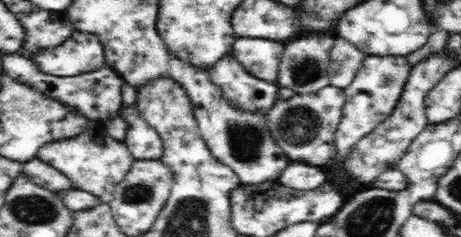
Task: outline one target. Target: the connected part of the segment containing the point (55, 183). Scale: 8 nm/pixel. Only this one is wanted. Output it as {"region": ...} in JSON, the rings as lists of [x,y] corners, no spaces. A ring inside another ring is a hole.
{"region":[[[37,156],[30,159],[30,162],[22,163],[22,173],[30,177],[32,182],[55,193],[74,189],[74,185],[70,183],[70,179],[64,173],[42,162]]]}

